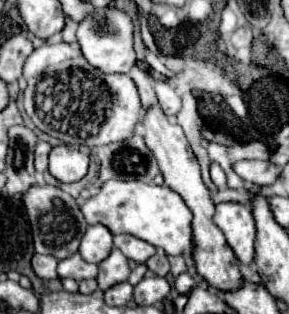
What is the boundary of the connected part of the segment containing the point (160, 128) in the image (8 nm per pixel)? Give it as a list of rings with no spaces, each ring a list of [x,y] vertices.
[[[155,104],[145,112],[143,118],[143,126],[145,126],[145,142],[149,146],[149,150],[155,154],[159,168],[165,176],[165,184],[169,188],[173,188],[183,200],[185,204],[191,208],[193,212],[193,238],[195,238],[195,266],[197,272],[215,288],[219,290],[235,290],[239,286],[239,282],[243,280],[239,266],[237,266],[237,258],[231,250],[231,246],[227,244],[223,232],[213,224],[213,212],[215,212],[215,204],[209,198],[209,190],[201,180],[201,172],[199,172],[199,162],[181,130],[181,126],[173,126],[167,116],[163,114],[161,106]]]

